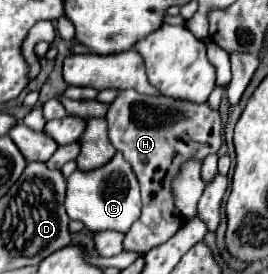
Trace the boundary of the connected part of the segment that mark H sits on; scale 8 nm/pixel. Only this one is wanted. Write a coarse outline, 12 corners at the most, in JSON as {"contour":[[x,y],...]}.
{"contour":[[122,90],[106,122],[132,166],[142,216],[124,250],[186,222],[172,184],[222,146],[208,102]]}

